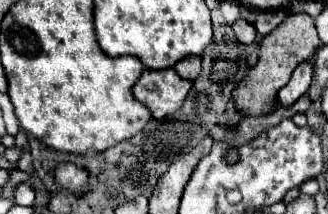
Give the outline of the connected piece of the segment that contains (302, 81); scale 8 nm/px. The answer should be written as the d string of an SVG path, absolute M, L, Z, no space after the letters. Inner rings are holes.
M310 62L298 64L298 68L292 72L290 82L278 92L278 102L290 108L302 94L306 94L310 80L312 80L312 64Z

